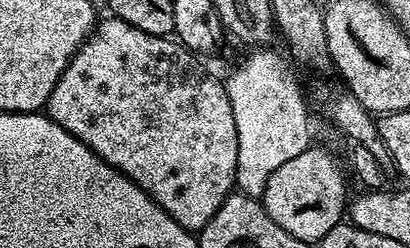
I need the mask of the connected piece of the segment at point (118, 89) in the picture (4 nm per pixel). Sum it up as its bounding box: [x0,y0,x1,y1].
[47,16,238,231]

